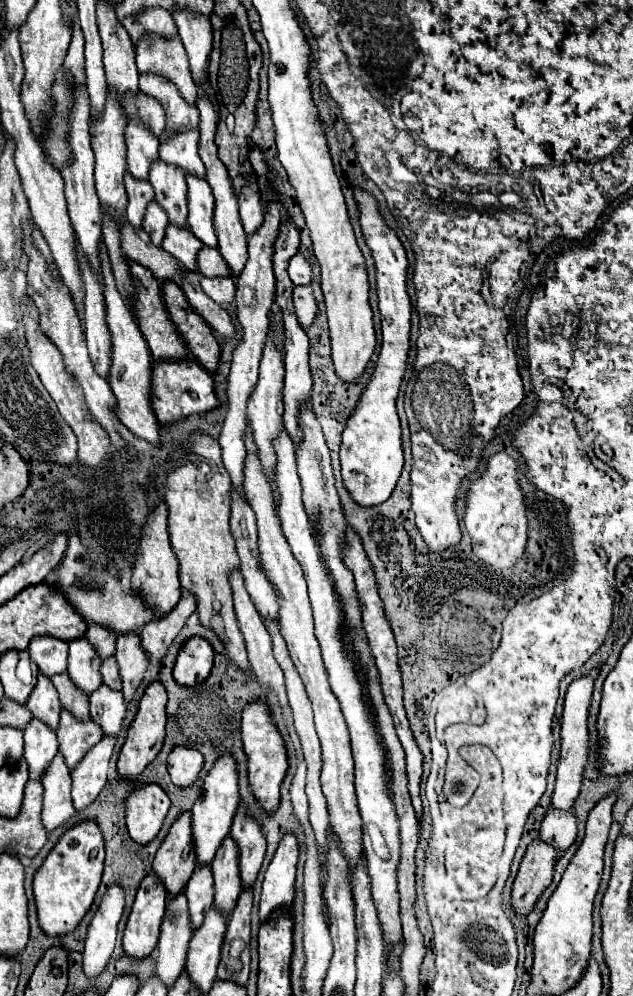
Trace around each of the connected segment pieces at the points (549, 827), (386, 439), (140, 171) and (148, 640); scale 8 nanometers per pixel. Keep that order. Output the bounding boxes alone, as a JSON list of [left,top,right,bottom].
[[540,806,578,854],[340,188,412,508],[126,120,160,180],[140,594,196,662]]

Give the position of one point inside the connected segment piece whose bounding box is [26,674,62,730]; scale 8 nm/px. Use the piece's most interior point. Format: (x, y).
(44, 704)

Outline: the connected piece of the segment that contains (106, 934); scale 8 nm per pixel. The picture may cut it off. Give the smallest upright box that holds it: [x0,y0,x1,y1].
[84,886,124,978]

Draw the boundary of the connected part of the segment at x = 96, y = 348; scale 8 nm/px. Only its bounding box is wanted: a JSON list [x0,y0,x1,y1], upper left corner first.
[84,260,112,378]

